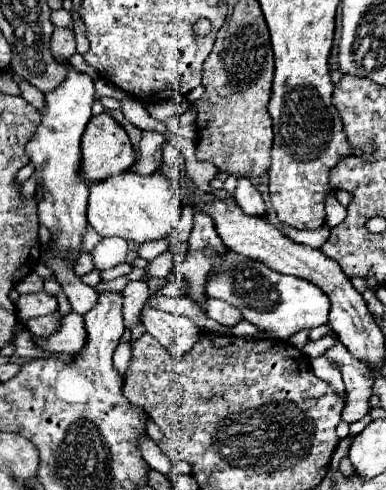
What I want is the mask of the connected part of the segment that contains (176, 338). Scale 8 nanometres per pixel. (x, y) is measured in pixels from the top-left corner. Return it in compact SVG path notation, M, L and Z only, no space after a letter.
M154 306L142 308L140 320L146 330L174 354L174 358L182 358L186 352L190 352L190 348L198 342L198 334L202 332L186 316L168 314Z

